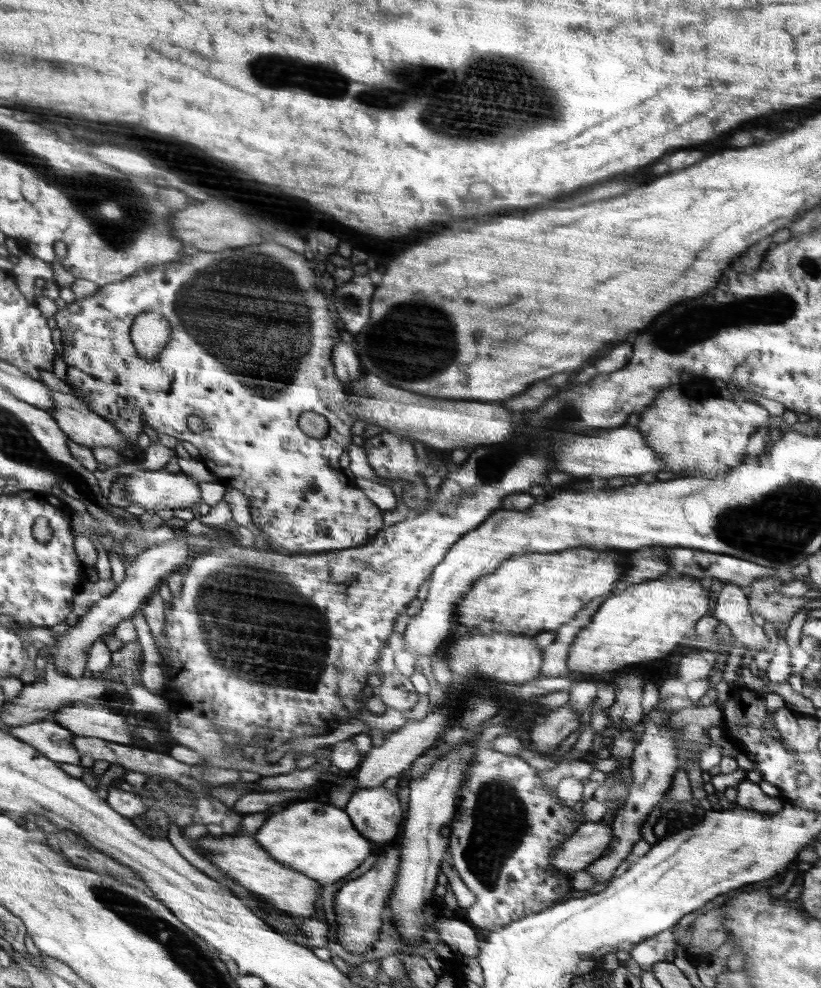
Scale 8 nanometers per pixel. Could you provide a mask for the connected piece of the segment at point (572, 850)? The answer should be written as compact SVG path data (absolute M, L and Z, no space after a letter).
M612 817L584 822L580 830L550 856L554 872L573 874L598 860L614 838L612 824Z

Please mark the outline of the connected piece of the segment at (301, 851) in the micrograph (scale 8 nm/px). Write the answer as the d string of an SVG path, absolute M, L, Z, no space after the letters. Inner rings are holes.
M327 799L306 800L300 804L287 805L284 807L286 810L273 814L253 835L274 859L306 873L306 876L320 881L322 886L345 878L368 856L378 851L376 846L372 846L373 841L357 831L348 813L326 802Z

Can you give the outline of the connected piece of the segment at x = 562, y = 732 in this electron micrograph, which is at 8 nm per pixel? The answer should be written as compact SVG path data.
M569 703L550 712L544 723L537 724L530 733L529 749L544 757L546 752L557 749L560 742L580 726L580 717Z

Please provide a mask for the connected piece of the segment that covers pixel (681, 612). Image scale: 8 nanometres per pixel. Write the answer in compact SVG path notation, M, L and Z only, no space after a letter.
M672 574L630 586L602 603L590 624L574 638L567 661L568 672L584 672L589 676L592 672L608 677L610 674L606 674L606 670L620 670L628 664L676 652L694 624L712 612L710 596L711 590L689 575Z

